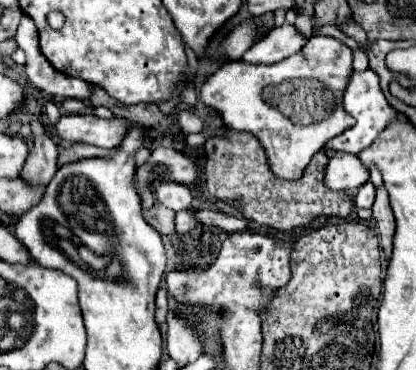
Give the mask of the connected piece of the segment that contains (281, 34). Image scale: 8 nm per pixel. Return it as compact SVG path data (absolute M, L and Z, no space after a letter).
M289 22L277 26L263 40L255 42L241 60L251 64L275 64L297 54L307 44L307 38Z

